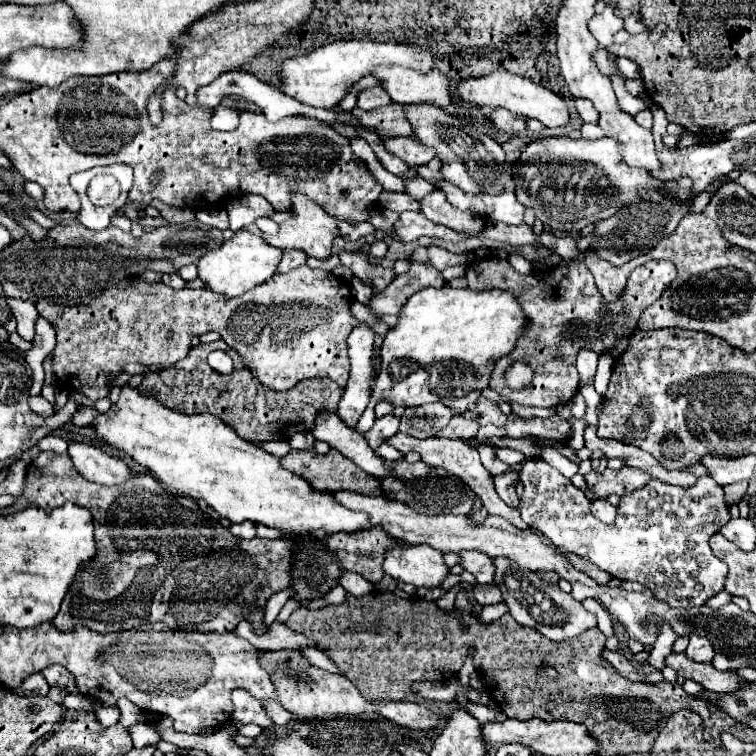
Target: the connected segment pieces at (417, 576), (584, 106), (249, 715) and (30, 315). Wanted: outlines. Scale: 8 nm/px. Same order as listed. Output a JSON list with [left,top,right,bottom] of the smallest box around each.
[[383,544,449,588],[575,98,597,124],[231,690,271,728],[7,296,39,340]]

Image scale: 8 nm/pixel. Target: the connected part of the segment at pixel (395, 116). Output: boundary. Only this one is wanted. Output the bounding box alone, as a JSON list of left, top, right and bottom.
[351,104,413,138]

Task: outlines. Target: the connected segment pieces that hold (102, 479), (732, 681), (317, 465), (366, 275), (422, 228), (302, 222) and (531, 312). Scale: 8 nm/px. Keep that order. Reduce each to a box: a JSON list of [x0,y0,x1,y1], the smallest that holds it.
[[69,444,132,486],[665,652,743,694],[279,448,387,498],[339,242,397,290],[373,212,469,242],[261,194,337,260],[465,256,675,408]]

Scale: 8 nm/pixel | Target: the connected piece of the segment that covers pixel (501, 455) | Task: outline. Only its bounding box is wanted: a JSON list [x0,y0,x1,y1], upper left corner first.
[497,448,525,466]

